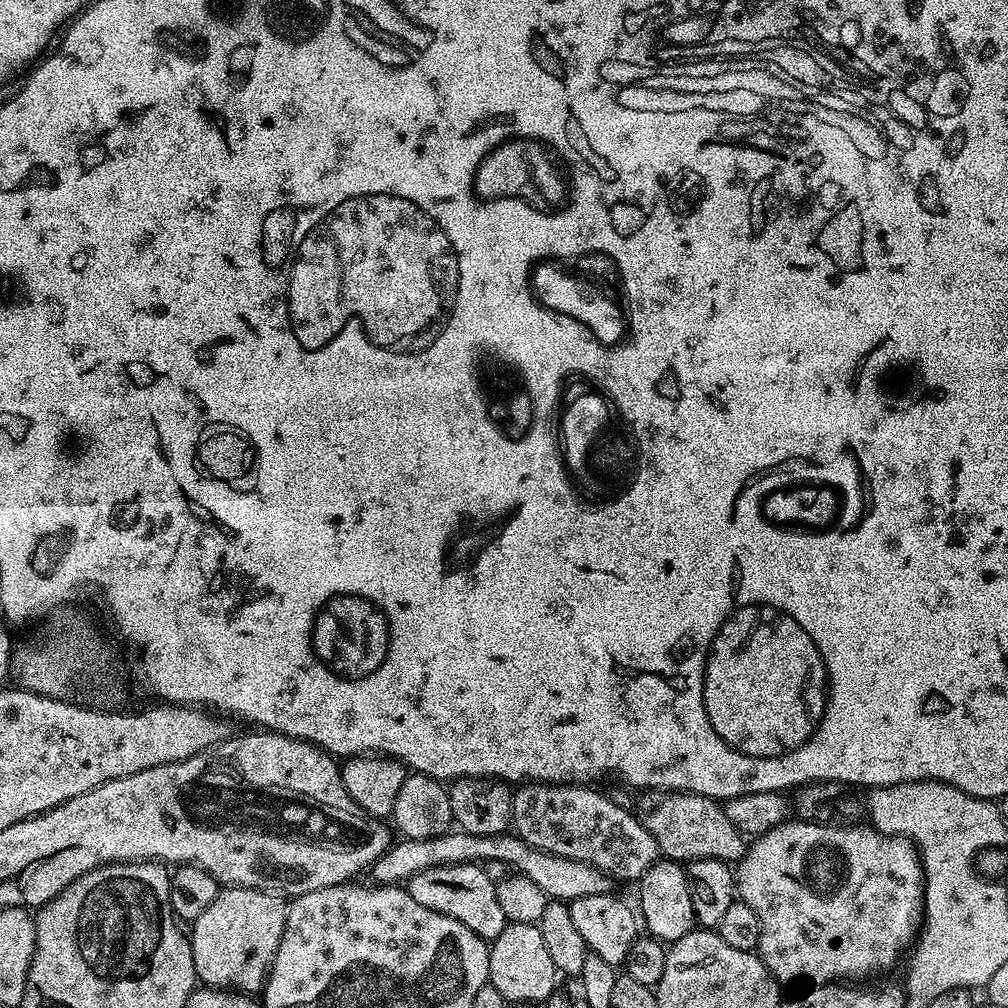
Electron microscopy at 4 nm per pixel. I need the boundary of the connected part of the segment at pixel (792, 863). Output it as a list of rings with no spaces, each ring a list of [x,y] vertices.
[[[799,818],[789,819],[787,822],[780,825],[779,828],[773,828],[771,832],[762,834],[755,837],[747,845],[746,851],[743,856],[740,857],[738,863],[734,868],[734,875],[736,877],[736,890],[739,899],[746,902],[746,906],[750,906],[750,910],[754,910],[754,914],[758,914],[760,919],[760,947],[758,949],[758,955],[761,962],[768,968],[768,973],[771,976],[775,976],[780,981],[781,985],[788,986],[788,984],[804,984],[800,986],[815,986],[818,984],[830,984],[833,982],[860,982],[863,976],[872,976],[875,972],[884,972],[887,968],[892,968],[896,964],[896,959],[900,955],[903,957],[905,953],[911,949],[920,930],[921,923],[924,918],[924,870],[920,867],[920,854],[916,850],[916,845],[911,840],[907,840],[905,836],[883,836],[881,832],[876,831],[871,826],[865,826],[865,828],[859,828],[856,824],[834,824],[835,822],[817,823],[814,820],[803,820]]]

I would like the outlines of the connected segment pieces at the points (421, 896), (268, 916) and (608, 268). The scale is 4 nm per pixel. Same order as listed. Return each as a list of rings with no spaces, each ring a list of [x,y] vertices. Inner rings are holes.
[[[479,863],[434,866],[414,874],[406,881],[408,893],[410,898],[414,898],[414,902],[422,902],[422,906],[430,910],[438,910],[450,918],[458,918],[462,926],[474,930],[474,934],[489,942],[498,938],[498,934],[502,934],[502,930],[510,923],[506,914],[502,914],[496,885],[497,881],[490,879]]]
[[[228,886],[221,890],[214,902],[190,924],[197,981],[210,988],[235,990],[241,994],[259,993],[272,969],[278,942],[282,942],[287,913],[285,901],[263,888]]]
[[[588,248],[585,252],[568,252],[568,256],[535,256],[534,259],[528,260],[528,272],[524,272],[524,292],[528,292],[528,300],[532,300],[532,304],[536,304],[540,312],[549,312],[552,316],[572,320],[572,324],[576,324],[576,328],[580,328],[580,332],[588,336],[592,344],[596,344],[596,348],[608,348],[608,352],[612,352],[612,348],[628,348],[628,344],[632,344],[632,300],[628,296],[628,283],[624,280],[623,270],[620,269],[618,254],[604,252],[604,248]]]

